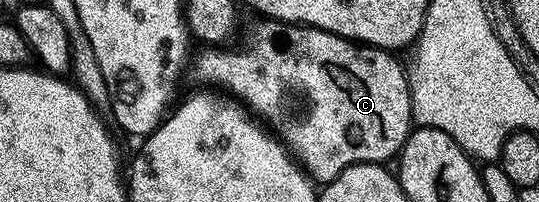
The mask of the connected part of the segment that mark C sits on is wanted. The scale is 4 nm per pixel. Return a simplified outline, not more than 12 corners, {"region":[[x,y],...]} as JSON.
{"region":[[260,20],[196,74],[317,184],[414,129],[395,53]]}

